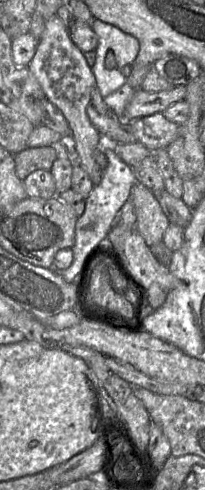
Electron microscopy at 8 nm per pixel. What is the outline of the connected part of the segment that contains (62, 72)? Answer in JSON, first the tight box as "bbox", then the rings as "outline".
{"bbox":[27,16,102,185],"outline":[[[57,16],[46,22],[36,53],[27,68],[39,82],[47,100],[56,106],[67,120],[75,143],[76,162],[87,172],[94,185],[99,184],[102,170],[95,161],[94,152],[102,135],[87,115],[87,106],[91,101],[96,80],[84,53],[72,41],[68,27]]]}

